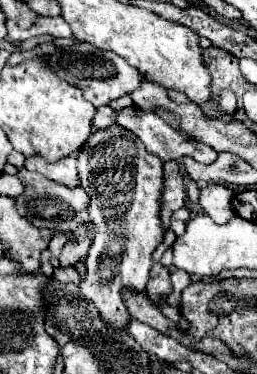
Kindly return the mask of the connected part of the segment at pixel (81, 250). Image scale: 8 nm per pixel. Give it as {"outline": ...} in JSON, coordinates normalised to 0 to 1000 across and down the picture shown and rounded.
{"outline":[[[331,599],[292,615],[292,631],[300,631],[300,647],[284,652],[284,647],[276,647],[276,631],[268,631],[268,647],[253,652],[253,663],[245,663],[237,684],[230,684],[237,711],[300,706],[300,701],[331,695],[331,684],[339,684],[339,674],[346,674],[346,652],[354,652],[354,647],[346,647],[346,636],[339,636],[339,610],[331,610]]]}

